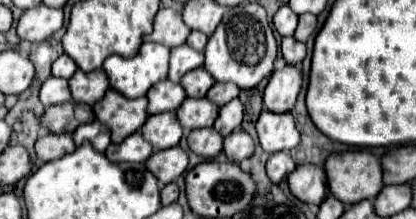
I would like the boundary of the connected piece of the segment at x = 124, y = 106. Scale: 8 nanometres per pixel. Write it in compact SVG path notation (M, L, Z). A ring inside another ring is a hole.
M108 89L102 101L94 105L96 119L110 127L112 143L122 143L128 135L136 133L148 119L148 99L126 99L114 89Z

